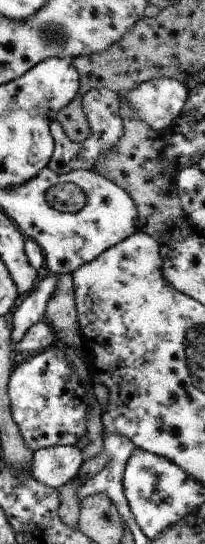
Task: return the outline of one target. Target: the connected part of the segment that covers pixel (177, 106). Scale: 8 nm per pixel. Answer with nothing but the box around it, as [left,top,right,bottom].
[126,78,188,131]

